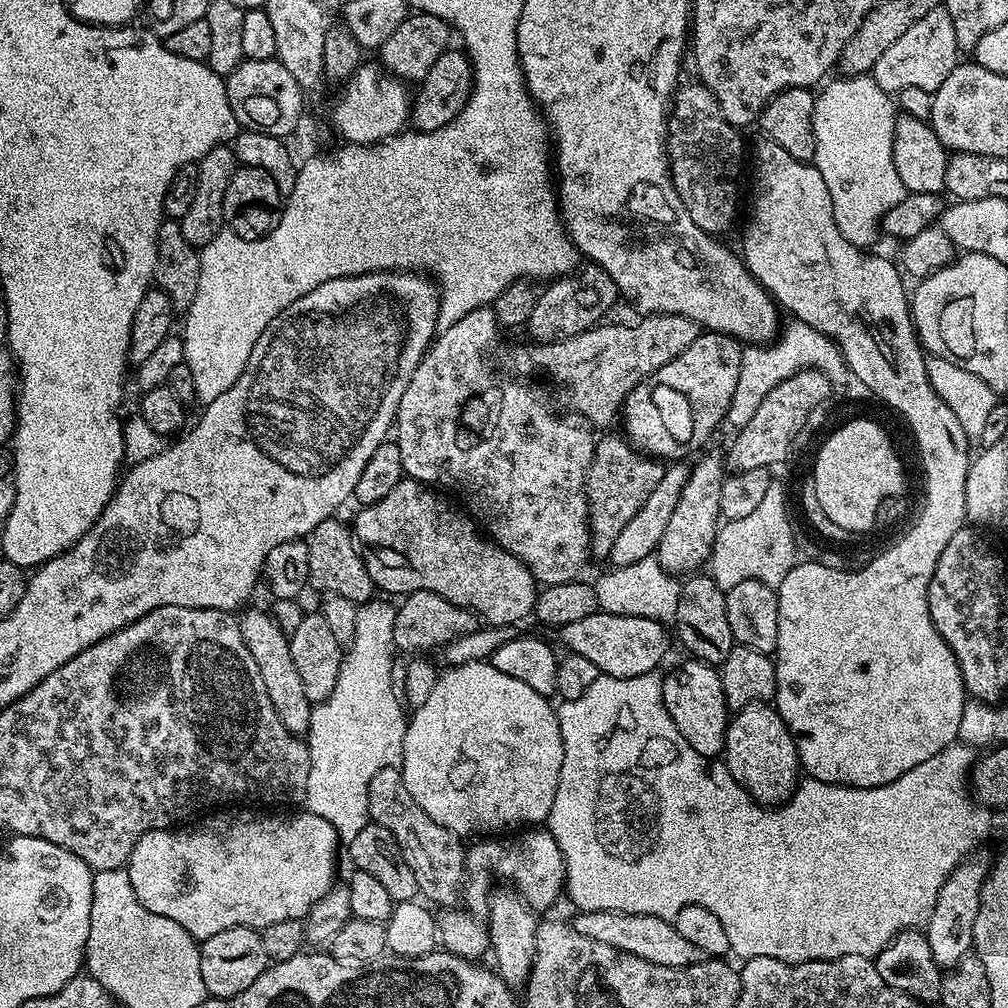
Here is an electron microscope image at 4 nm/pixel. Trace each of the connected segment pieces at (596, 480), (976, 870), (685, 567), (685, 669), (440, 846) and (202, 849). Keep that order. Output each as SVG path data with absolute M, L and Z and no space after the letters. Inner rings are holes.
M623 435L603 436L596 441L596 453L584 479L584 496L588 500L591 555L607 558L618 534L641 510L654 486L661 481L665 465L659 459L633 448Z
M980 855L965 856L960 865L952 871L950 878L942 882L942 890L938 890L938 902L934 902L934 914L930 914L928 919L926 935L930 942L930 954L934 954L934 962L941 970L953 968L973 951L974 922L980 909L980 891L990 867L989 857Z
M705 451L697 464L691 465L692 473L682 486L682 498L678 498L678 506L666 525L661 542L654 555L660 559L661 566L673 574L692 574L709 563L712 547L716 541L716 533L722 523L720 503L722 502L722 486L726 475L726 460L716 452Z
M688 658L685 661L685 664L678 665L668 677L665 675L661 679L662 702L674 722L674 726L678 726L678 734L682 734L682 738L686 738L686 742L690 742L690 746L694 746L694 750L698 750L698 754L713 758L719 757L724 750L726 730L730 719L730 709L724 697L719 671L713 665L704 664L695 658Z
M399 767L382 769L371 778L368 815L371 823L386 826L386 830L394 834L394 842L398 842L402 850L406 866L410 866L410 870L414 870L414 878L418 878L420 896L433 905L455 905L452 903L460 896L460 883L464 880L466 869L465 845L460 845L463 844L461 837L438 826L438 822L434 822L434 818L430 818L430 814L426 814L426 810L422 810L414 798L410 798L410 790L406 790Z
M216 810L211 813L212 820L208 820L205 824L200 824L197 828L188 828L192 826L173 826L170 828L159 828L153 832L144 832L142 838L138 838L138 842L134 846L134 850L130 854L126 865L126 871L128 877L130 878L130 886L134 886L134 894L138 898L138 902L142 902L142 906L146 906L146 910L150 910L154 914L162 914L162 918L170 918L170 922L178 922L178 926L182 926L182 930L186 930L189 934L193 936L197 942L203 942L206 938L210 938L214 934L222 934L222 930L230 930L231 928L254 928L261 929L266 926L270 926L270 922L286 922L287 920L298 920L303 921L308 915L308 911L316 905L316 903L329 892L333 886L334 881L332 880L336 876L336 844L338 845L338 837L336 828L326 821L325 818L319 817L318 814L314 814L307 810L301 810L301 812L296 812L293 816L267 816L267 811L256 810L260 812L228 812L232 810Z

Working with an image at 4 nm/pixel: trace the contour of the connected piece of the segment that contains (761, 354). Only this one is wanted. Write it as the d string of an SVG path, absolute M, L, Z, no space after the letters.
M795 318L783 325L776 340L766 345L749 345L742 350L742 354L738 383L734 388L734 398L728 407L729 413L734 414L731 417L733 427L738 430L754 418L755 411L762 406L766 395L770 394L779 382L808 368L826 373L833 391L838 394L842 392L846 400L870 400L873 397L866 382L850 370L840 347L828 335Z

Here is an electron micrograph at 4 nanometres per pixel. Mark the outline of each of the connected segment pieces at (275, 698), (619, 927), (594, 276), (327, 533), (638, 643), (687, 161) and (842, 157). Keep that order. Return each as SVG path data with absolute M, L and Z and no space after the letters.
M247 608L238 616L242 642L246 642L246 650L250 650L250 658L254 658L258 674L262 674L266 694L270 694L270 706L274 706L274 714L278 714L282 726L286 726L288 732L307 733L313 704L306 698L306 690L302 690L302 678L298 678L298 670L290 658L289 637L269 613L267 616L260 608Z
M577 911L576 917L570 920L574 930L586 938L594 938L594 942L606 942L606 946L614 946L626 954L634 954L646 962L654 962L671 968L685 968L701 963L705 959L702 950L698 946L682 938L678 934L675 923L662 918L654 918L650 914L626 914L625 912L597 912Z
M591 262L567 276L551 281L545 288L548 289L545 292L543 289L537 295L536 305L526 325L526 332L538 344L557 344L595 328L598 322L605 319L604 312L610 311L616 300L621 299L614 278L610 278L606 270Z
M329 518L318 522L306 538L308 546L308 567L306 580L320 591L320 594L341 596L357 606L373 599L374 585L366 570L360 549L352 535L351 527L340 518Z
M597 611L578 622L558 629L558 636L568 652L582 654L594 662L597 673L614 678L634 678L638 674L656 672L668 652L668 632L659 620L641 616L623 616Z
M693 82L681 83L672 97L672 107L668 118L668 175L672 178L672 185L684 203L686 214L694 218L696 225L709 234L724 232L736 220L736 207L740 204L740 167L746 156L746 140L742 137L741 129L735 128L722 114L714 94L705 84Z
M871 75L844 76L839 79L829 79L816 96L812 127L816 139L814 163L822 174L822 182L826 182L826 190L830 190L830 202L834 206L832 217L838 230L842 230L842 238L846 238L846 242L854 246L868 250L873 247L876 235L881 235L886 213L898 206L898 202L902 202L906 194L902 178L898 178L898 170L894 170L892 161L898 108L893 97L884 92L882 86L878 86L878 82L873 80Z

